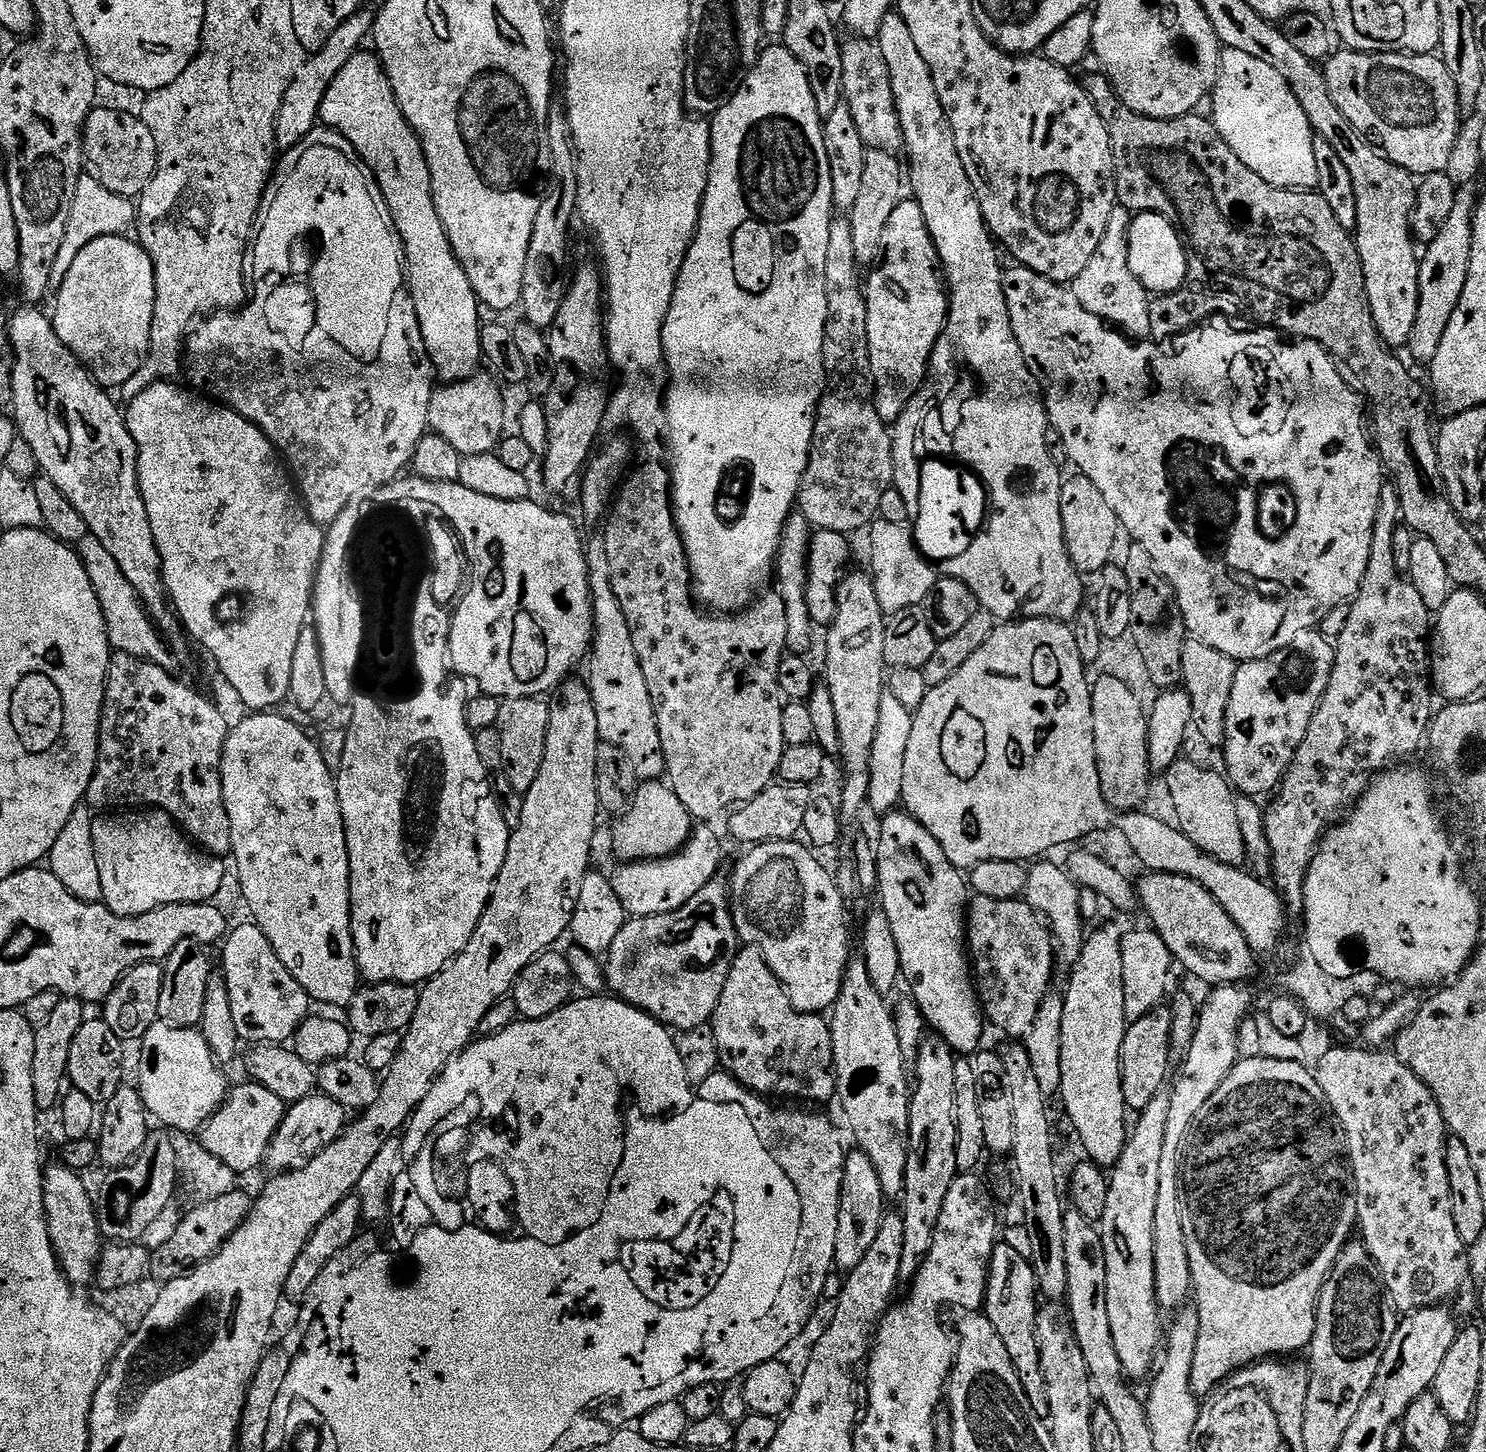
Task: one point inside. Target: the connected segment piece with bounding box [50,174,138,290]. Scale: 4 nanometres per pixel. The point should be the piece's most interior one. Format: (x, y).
(96, 212)

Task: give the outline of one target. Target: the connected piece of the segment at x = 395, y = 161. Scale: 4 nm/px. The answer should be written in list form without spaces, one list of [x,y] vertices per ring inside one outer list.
[[[368,50],[357,51],[346,62],[346,66],[342,70],[338,70],[338,78],[334,78],[334,82],[330,82],[330,90],[326,90],[326,98],[322,98],[322,106],[320,107],[319,123],[325,128],[333,128],[338,134],[344,136],[345,141],[350,145],[351,151],[367,166],[369,170],[376,176],[378,186],[384,192],[386,202],[392,211],[394,218],[394,226],[398,230],[398,234],[404,243],[404,263],[406,265],[406,279],[408,281],[408,289],[412,295],[414,302],[414,310],[418,314],[418,326],[422,330],[422,338],[424,345],[428,351],[428,357],[432,360],[433,369],[438,373],[439,379],[444,382],[455,382],[457,380],[467,380],[469,376],[477,371],[476,367],[481,367],[482,353],[480,350],[480,329],[482,327],[482,319],[480,320],[480,312],[482,313],[482,305],[477,300],[474,290],[470,286],[470,278],[466,278],[466,270],[462,270],[462,262],[458,262],[458,258],[454,254],[454,250],[450,246],[450,238],[446,234],[446,230],[442,224],[442,218],[438,214],[438,210],[434,204],[434,194],[432,193],[432,179],[430,178],[430,166],[426,162],[426,154],[420,145],[420,139],[416,136],[416,131],[409,126],[406,118],[402,114],[402,110],[396,101],[396,95],[392,89],[392,84],[388,80],[388,76],[384,72],[384,67],[380,65],[380,58],[375,51]]]

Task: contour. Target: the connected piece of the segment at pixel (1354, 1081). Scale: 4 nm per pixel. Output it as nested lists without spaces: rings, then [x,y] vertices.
[[[1334,1046],[1320,1062],[1314,1073],[1318,1086],[1322,1086],[1322,1094],[1328,1100],[1328,1107],[1332,1108],[1336,1117],[1341,1120],[1345,1128],[1346,1138],[1349,1139],[1349,1160],[1352,1163],[1354,1182],[1356,1183],[1356,1223],[1359,1239],[1364,1241],[1366,1250],[1372,1255],[1372,1263],[1378,1273],[1385,1293],[1392,1301],[1392,1307],[1397,1313],[1407,1314],[1417,1312],[1420,1308],[1431,1308],[1443,1305],[1444,1300],[1456,1296],[1468,1284],[1468,1256],[1462,1238],[1458,1238],[1458,1229],[1454,1227],[1452,1213],[1452,1191],[1450,1178],[1446,1174],[1446,1146],[1450,1133],[1444,1123],[1444,1115],[1434,1098],[1432,1091],[1416,1076],[1416,1071],[1403,1064],[1395,1054],[1388,1050],[1373,1050],[1368,1046]]]

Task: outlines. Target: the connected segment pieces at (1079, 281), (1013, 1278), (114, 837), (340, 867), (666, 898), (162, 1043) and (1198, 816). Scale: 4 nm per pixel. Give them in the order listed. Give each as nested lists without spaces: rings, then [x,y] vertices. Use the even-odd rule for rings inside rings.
[[[1118,206],[1114,214],[1110,214],[1110,226],[1106,226],[1106,234],[1102,234],[1102,242],[1098,242],[1098,250],[1094,250],[1094,258],[1086,265],[1086,270],[1071,281],[1070,287],[1086,310],[1109,325],[1123,330],[1132,338],[1150,337],[1150,293],[1138,282],[1132,269],[1132,247],[1129,237],[1132,235],[1133,213]]]
[[[997,1243],[988,1270],[988,1289],[984,1292],[983,1315],[998,1330],[998,1338],[1006,1346],[1020,1375],[1022,1386],[1030,1398],[1030,1406],[1039,1409],[1045,1403],[1044,1369],[1040,1367],[1040,1348],[1036,1344],[1036,1314],[1038,1285],[1031,1259],[1012,1244]],[[1021,1252],[1021,1253],[1020,1253]]]
[[[120,810],[115,814],[100,814],[92,821],[92,837],[94,838],[94,858],[98,858],[98,874],[102,877],[102,901],[105,908],[109,908],[115,916],[141,916],[165,904],[206,904],[215,901],[220,887],[224,884],[223,859],[217,858],[190,843],[189,837],[178,827],[170,814],[159,810]]]
[[[248,714],[240,725],[233,727],[228,733],[228,741],[224,744],[224,753],[220,763],[222,774],[222,794],[226,802],[226,814],[230,818],[230,834],[232,835],[231,859],[236,859],[236,876],[240,879],[240,892],[252,911],[251,919],[266,934],[270,946],[274,946],[274,954],[282,958],[282,966],[290,970],[290,974],[306,990],[306,994],[316,1003],[341,1004],[347,1006],[356,997],[362,984],[360,968],[356,965],[356,947],[352,933],[352,907],[350,906],[350,854],[346,846],[346,830],[342,822],[342,810],[338,802],[338,790],[334,773],[328,769],[320,753],[319,743],[311,740],[298,725],[284,716],[276,714]]]
[[[700,822],[693,827],[687,843],[677,854],[659,860],[623,863],[610,879],[627,915],[634,918],[660,916],[680,909],[696,897],[703,886],[717,877],[721,862],[722,844],[717,832],[709,823]]]
[[[157,1022],[146,1030],[138,1048],[138,1089],[147,1115],[153,1121],[161,1120],[172,1132],[199,1133],[230,1092],[230,1083],[219,1072],[221,1069],[208,1048],[206,1038],[196,1028],[175,1028]]]
[[[1179,758],[1163,773],[1162,780],[1172,795],[1172,808],[1180,830],[1204,853],[1227,864],[1245,863],[1248,848],[1244,845],[1244,826],[1240,823],[1239,801],[1228,778],[1219,772]]]

